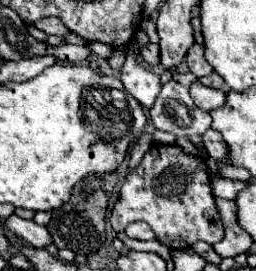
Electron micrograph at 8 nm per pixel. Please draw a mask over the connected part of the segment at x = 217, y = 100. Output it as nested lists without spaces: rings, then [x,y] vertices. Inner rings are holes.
[[[194,82],[190,86],[190,96],[194,100],[194,104],[200,108],[200,110],[216,110],[222,106],[222,102],[226,102],[226,96],[224,96],[224,90],[214,90],[214,88],[208,88],[200,82]]]

